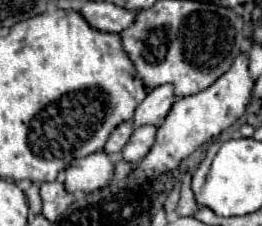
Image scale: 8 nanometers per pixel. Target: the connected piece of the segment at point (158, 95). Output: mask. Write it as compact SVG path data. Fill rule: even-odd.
M162 84L162 86L152 88L150 94L144 98L144 102L136 108L134 124L136 126L144 126L144 124L160 126L164 118L168 116L174 102L176 102L176 94L174 94L172 84Z

